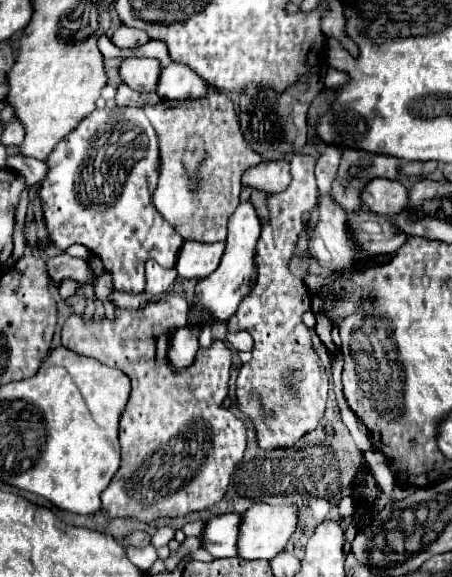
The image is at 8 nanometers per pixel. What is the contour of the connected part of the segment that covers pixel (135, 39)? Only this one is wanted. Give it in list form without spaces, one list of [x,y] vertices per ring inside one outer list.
[[[121,27],[113,33],[113,43],[119,47],[139,47],[147,41],[149,41],[149,35],[133,27]]]

